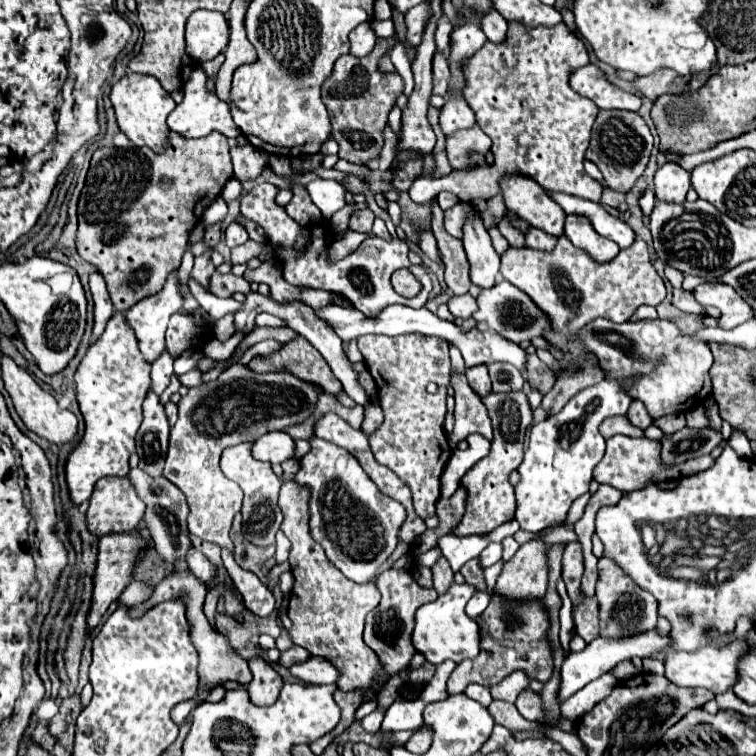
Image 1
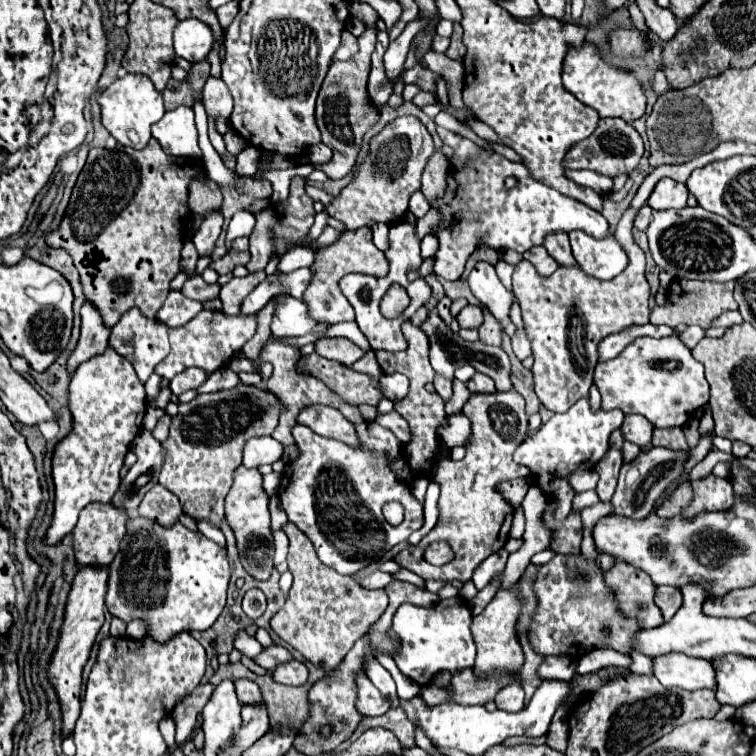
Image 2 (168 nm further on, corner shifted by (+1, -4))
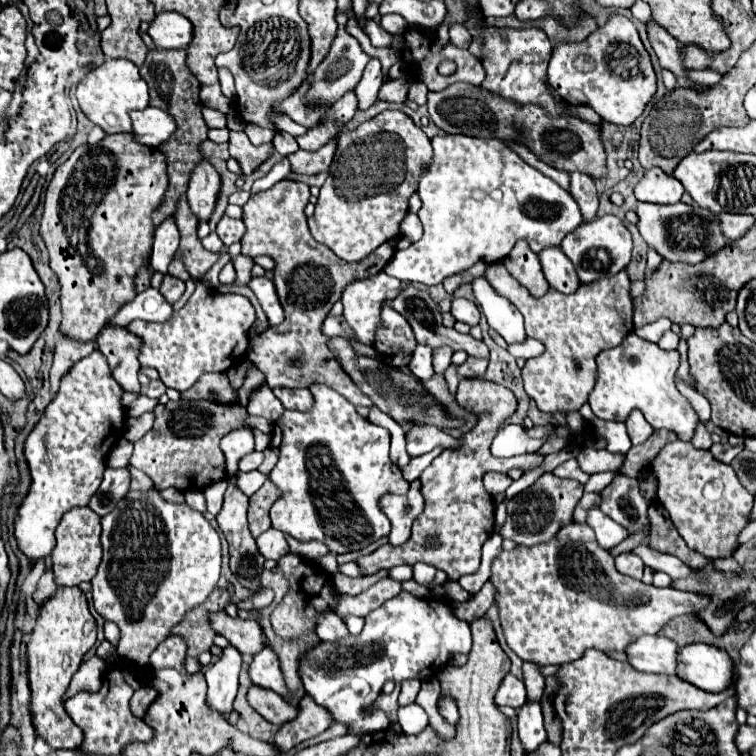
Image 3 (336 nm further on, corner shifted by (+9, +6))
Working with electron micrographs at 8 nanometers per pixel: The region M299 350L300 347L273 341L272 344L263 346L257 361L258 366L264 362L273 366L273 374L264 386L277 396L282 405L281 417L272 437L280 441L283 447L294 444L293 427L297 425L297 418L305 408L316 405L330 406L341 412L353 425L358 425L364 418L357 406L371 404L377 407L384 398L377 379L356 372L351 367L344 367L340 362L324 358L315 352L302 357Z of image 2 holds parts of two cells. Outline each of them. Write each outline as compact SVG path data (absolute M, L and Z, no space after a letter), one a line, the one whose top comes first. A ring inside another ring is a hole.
M273 341L272 344L265 344L265 346L263 346L257 361L258 366L264 362L269 362L273 366L273 374L271 374L271 377L264 386L273 392L274 396L277 396L278 401L280 401L282 405L281 417L277 428L273 431L272 437L280 441L283 447L294 444L292 431L293 427L298 423L297 418L303 409L310 408L311 406L323 405L333 407L341 412L343 417L349 420L353 425L361 424L364 421L357 407L346 404L336 392L333 392L332 389L328 388L323 382L317 380L314 376L297 372L296 362L298 362L301 357L299 350L300 347Z
M313 352L300 357L296 370L304 375L314 376L328 388L336 392L346 404L357 407L359 404L371 404L377 407L384 398L378 380L344 367L340 362L327 359Z

